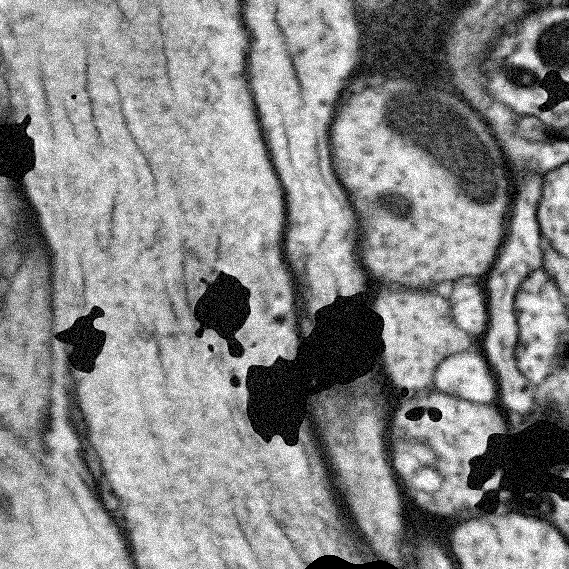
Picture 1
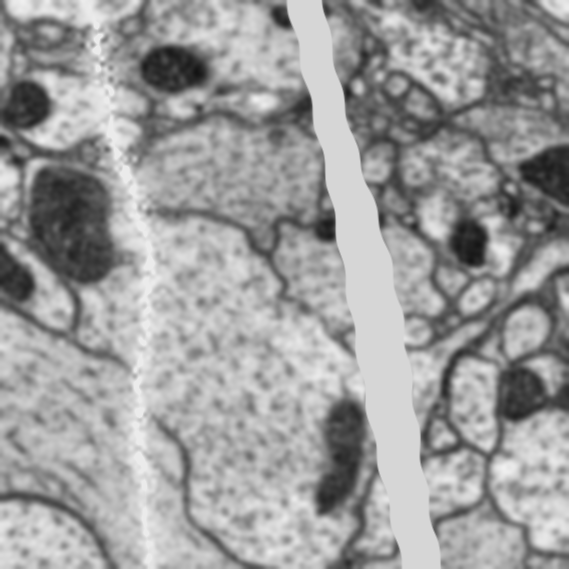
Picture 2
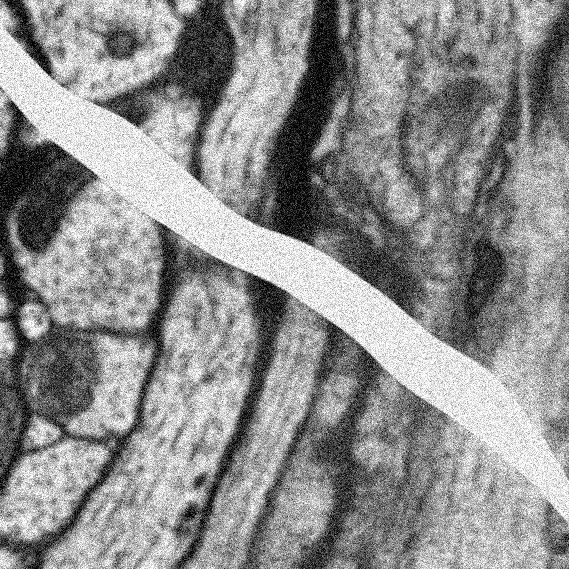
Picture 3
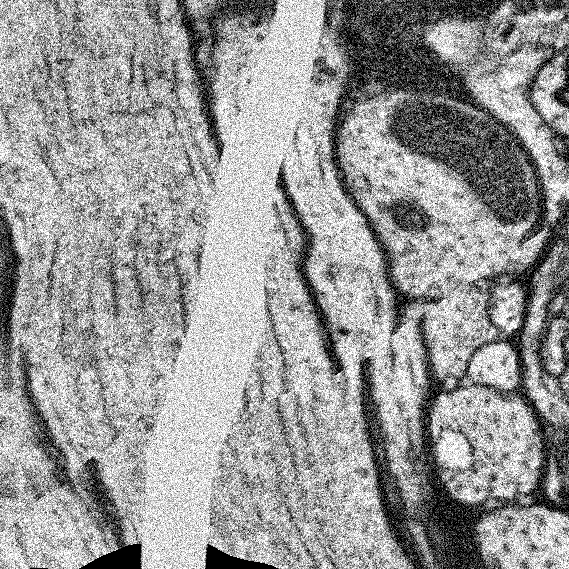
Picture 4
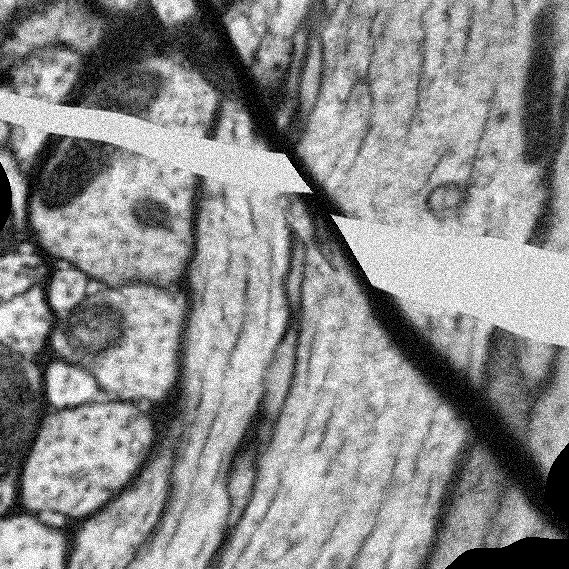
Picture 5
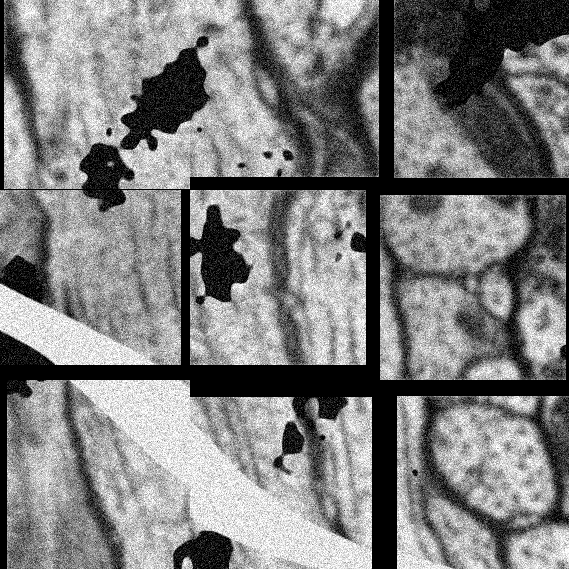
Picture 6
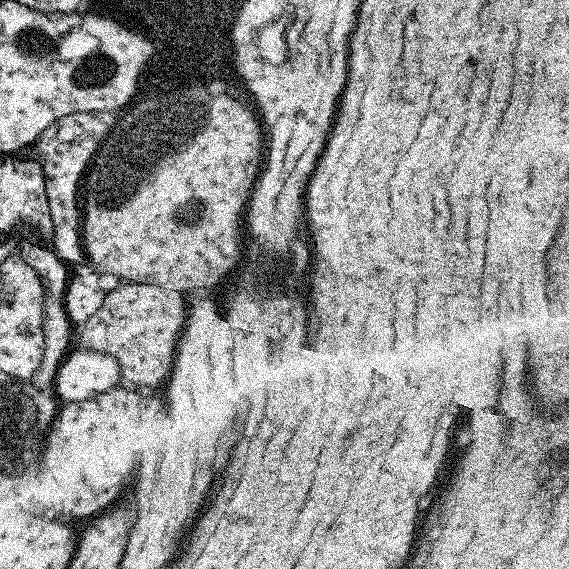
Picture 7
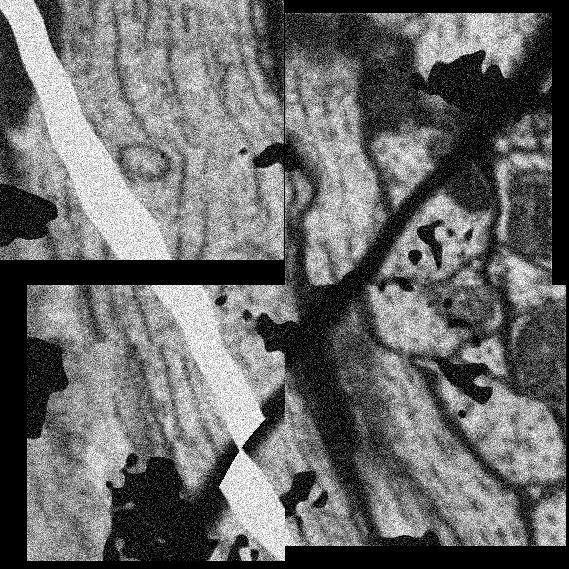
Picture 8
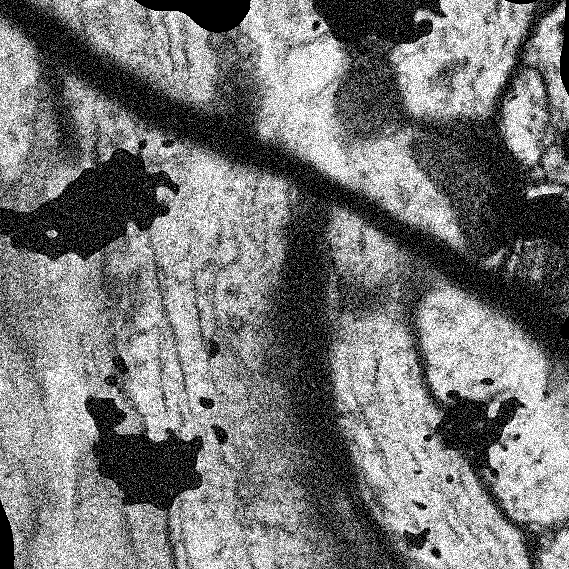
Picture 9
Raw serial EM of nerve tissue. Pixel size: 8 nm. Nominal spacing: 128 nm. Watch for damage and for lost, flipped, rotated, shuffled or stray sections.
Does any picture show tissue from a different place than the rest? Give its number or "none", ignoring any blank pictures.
2

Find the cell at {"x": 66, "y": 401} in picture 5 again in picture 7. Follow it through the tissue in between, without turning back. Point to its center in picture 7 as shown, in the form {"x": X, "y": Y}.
{"x": 87, "y": 373}

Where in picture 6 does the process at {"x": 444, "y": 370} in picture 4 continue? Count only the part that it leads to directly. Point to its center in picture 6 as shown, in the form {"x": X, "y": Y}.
{"x": 445, "y": 327}

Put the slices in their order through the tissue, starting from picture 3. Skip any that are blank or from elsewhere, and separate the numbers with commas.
3, 9, 8, 5, 6, 7, 1, 4

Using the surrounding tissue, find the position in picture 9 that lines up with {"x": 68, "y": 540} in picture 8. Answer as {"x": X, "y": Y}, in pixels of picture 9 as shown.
{"x": 36, "y": 528}

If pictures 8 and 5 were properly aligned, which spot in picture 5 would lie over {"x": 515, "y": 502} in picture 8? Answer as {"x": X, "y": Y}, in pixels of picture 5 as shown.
{"x": 66, "y": 536}

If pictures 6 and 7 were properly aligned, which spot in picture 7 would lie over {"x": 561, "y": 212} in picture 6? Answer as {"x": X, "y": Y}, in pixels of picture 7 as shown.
{"x": 40, "y": 224}

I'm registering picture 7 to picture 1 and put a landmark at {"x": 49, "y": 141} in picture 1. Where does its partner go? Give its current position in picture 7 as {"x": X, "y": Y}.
{"x": 548, "y": 143}

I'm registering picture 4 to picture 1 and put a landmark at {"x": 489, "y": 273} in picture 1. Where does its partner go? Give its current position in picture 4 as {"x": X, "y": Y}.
{"x": 541, "y": 271}

